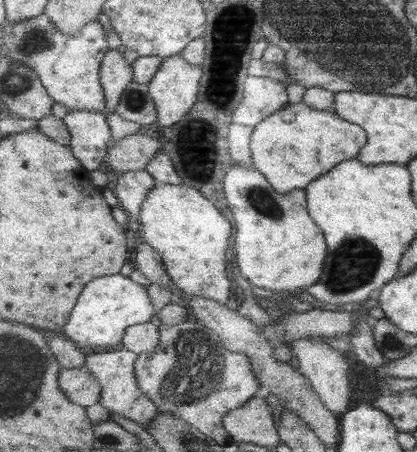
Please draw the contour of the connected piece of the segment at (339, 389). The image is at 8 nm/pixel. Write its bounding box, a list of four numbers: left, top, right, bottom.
[292,339,352,414]

